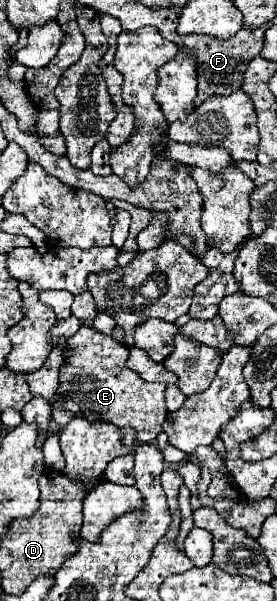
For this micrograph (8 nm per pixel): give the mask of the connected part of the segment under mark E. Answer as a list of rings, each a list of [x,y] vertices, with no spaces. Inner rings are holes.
[[[82,325],[78,334],[68,342],[72,350],[60,370],[58,394],[68,394],[66,410],[88,418],[100,418],[116,426],[130,426],[136,430],[138,442],[150,442],[162,432],[162,422],[168,416],[164,406],[164,384],[150,384],[134,370],[126,368],[128,348],[120,342],[110,342],[106,334]]]

